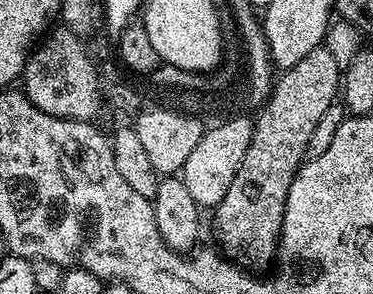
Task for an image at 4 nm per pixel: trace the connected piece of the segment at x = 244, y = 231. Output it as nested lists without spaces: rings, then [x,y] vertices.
[[[325,47],[308,51],[296,67],[285,70],[275,80],[274,90],[266,104],[257,110],[253,118],[254,130],[252,143],[248,143],[248,151],[244,151],[244,159],[236,171],[236,179],[232,179],[232,187],[228,187],[228,195],[224,195],[222,202],[213,210],[214,229],[218,232],[217,244],[221,252],[231,261],[245,267],[250,271],[258,271],[261,265],[271,264],[278,248],[278,238],[282,236],[282,220],[286,196],[292,187],[292,179],[298,174],[307,160],[306,148],[308,139],[312,139],[312,131],[316,123],[332,107],[340,97],[340,66],[335,56]]]

